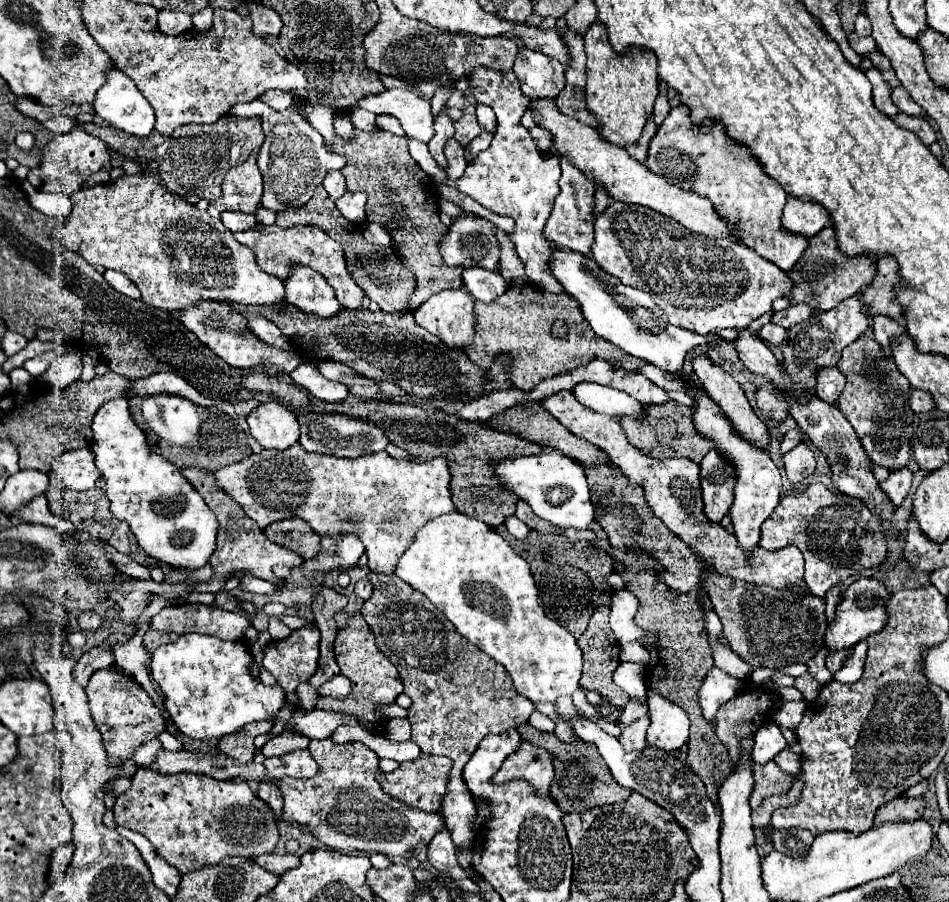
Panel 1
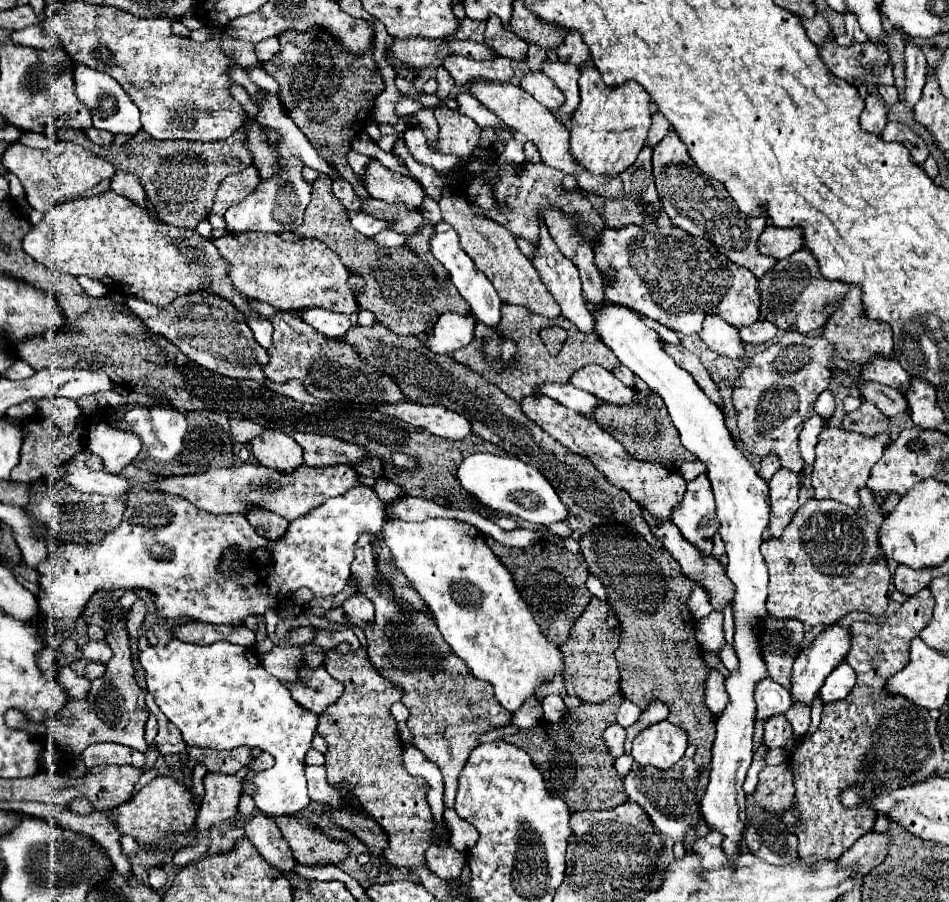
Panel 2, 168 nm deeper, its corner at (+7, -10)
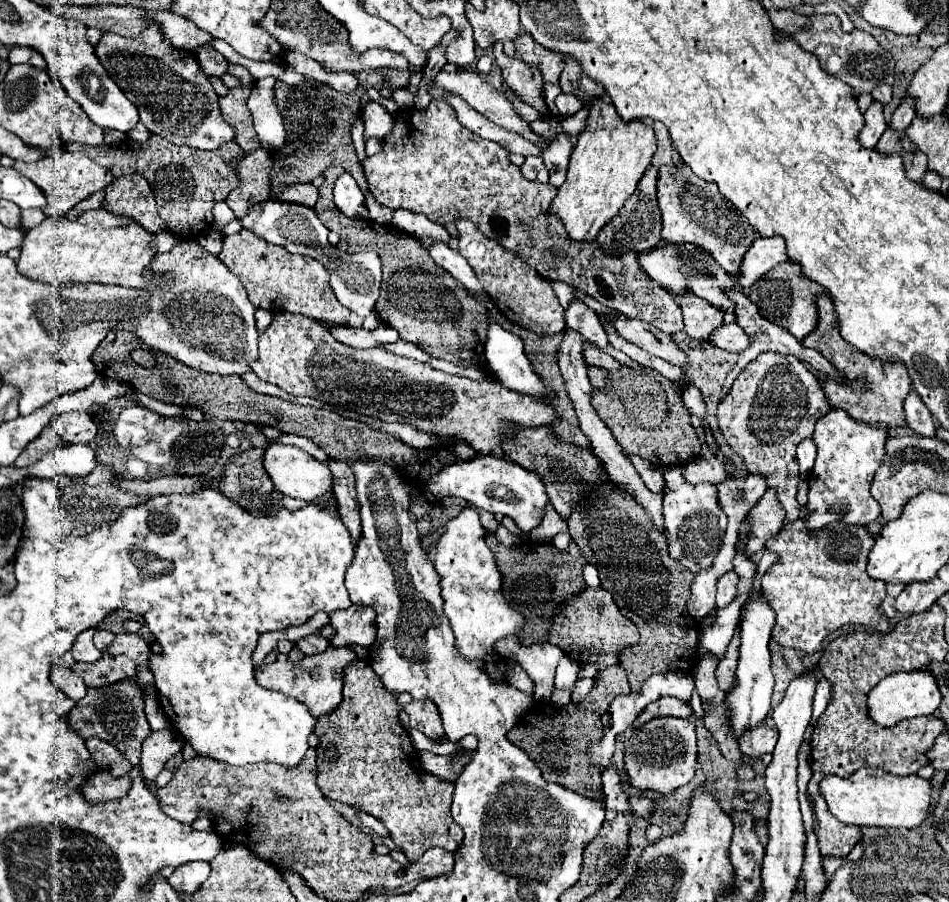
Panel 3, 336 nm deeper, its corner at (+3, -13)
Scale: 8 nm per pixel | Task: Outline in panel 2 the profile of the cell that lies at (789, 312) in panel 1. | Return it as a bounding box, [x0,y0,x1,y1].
[739,320,779,344]

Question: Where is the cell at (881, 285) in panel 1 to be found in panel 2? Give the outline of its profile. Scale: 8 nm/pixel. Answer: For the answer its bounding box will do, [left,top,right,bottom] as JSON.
[825,286,893,362]

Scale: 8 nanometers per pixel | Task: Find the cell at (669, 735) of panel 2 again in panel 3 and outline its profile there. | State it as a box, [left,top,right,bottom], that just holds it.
[625,717,697,795]

